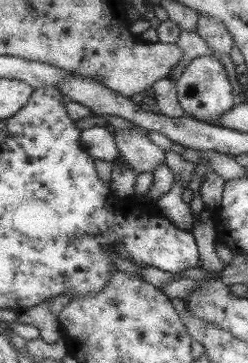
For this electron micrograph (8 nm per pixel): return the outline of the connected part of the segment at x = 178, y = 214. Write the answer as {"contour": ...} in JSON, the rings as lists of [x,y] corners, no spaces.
{"contour":[[[175,174],[173,187],[165,195],[161,195],[155,204],[164,216],[169,217],[169,220],[173,221],[175,226],[191,231],[196,221],[192,215],[190,205],[184,202],[182,198],[185,188],[183,177]]]}

